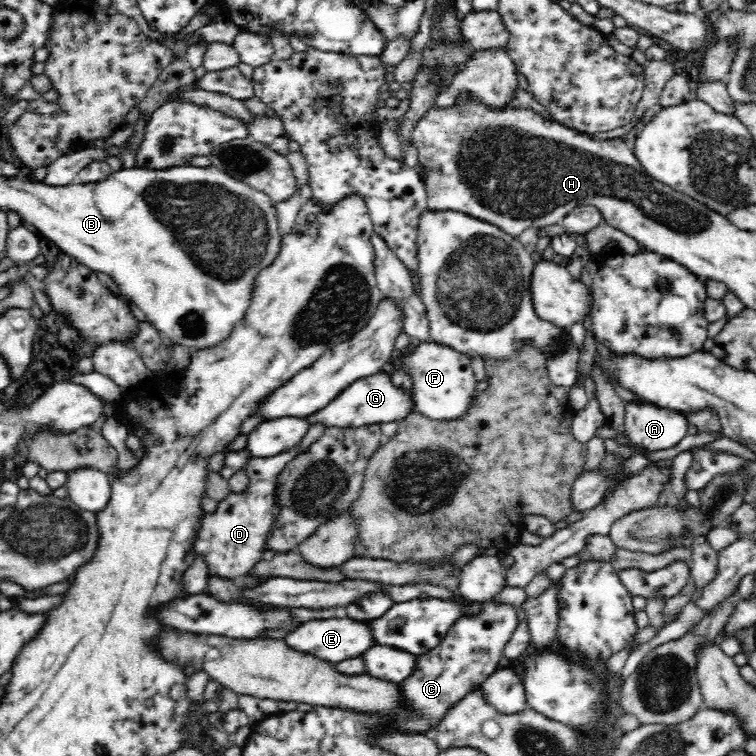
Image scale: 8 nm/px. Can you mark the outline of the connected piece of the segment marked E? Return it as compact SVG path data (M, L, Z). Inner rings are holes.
M343 613L328 619L309 620L284 638L293 649L317 656L326 662L338 663L348 658L362 657L368 648L376 645L372 625L365 620L356 620Z

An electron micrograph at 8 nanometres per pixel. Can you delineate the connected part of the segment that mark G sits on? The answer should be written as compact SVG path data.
M388 368L378 374L349 384L346 390L332 401L330 405L311 415L307 420L311 424L322 422L327 428L332 428L332 426L358 428L368 424L378 423L380 425L386 422L404 421L413 413L416 413L416 411L412 390L405 390L394 384L391 378L391 370Z

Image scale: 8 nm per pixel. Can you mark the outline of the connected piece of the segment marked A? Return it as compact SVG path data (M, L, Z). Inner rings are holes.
M645 404L626 405L625 435L644 451L668 450L688 433L689 421L678 410Z

